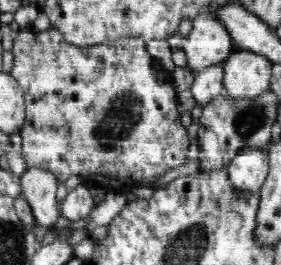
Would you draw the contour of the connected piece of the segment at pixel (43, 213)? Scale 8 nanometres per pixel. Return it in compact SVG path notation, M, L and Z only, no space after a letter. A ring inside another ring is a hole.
M28 165L21 175L22 196L31 204L38 225L51 226L57 222L57 189L59 181L54 173L40 165Z

